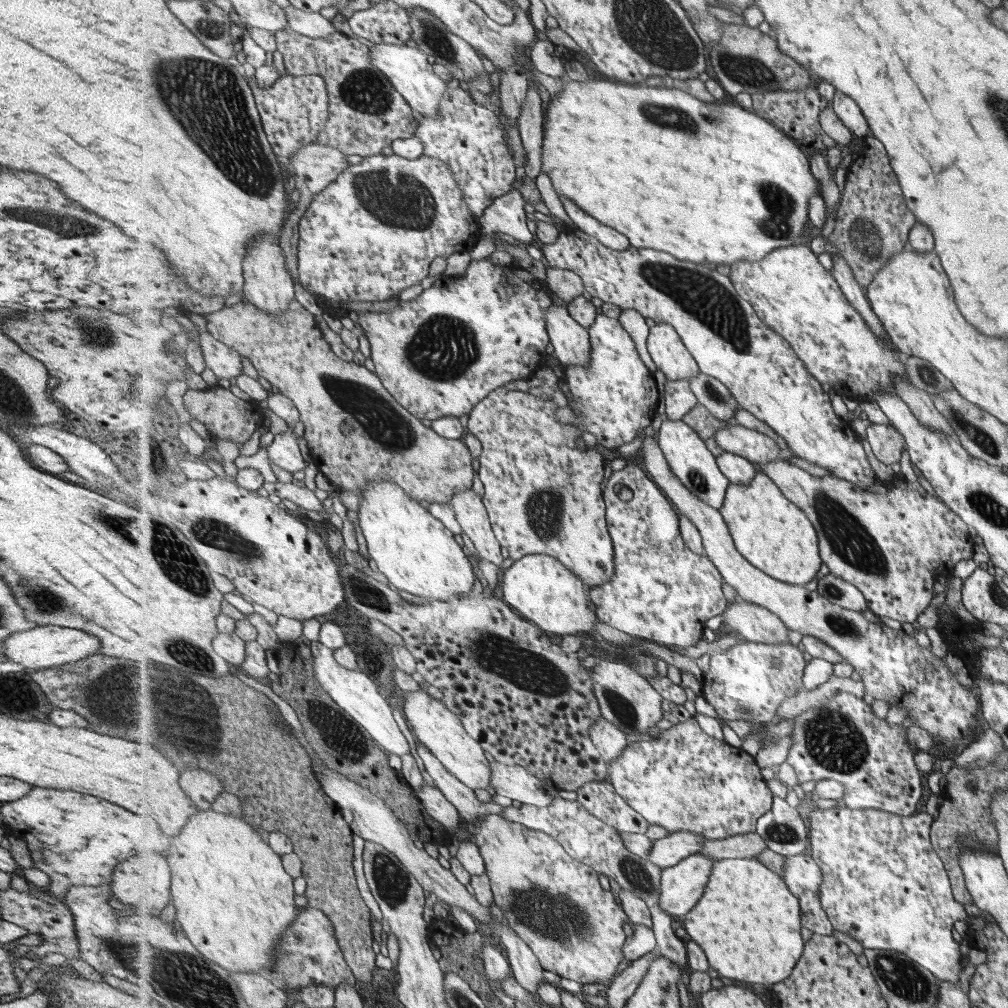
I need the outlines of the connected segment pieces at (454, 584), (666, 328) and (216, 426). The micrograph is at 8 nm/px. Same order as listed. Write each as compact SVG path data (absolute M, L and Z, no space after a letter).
M373 481L361 496L363 500L359 505L358 524L365 536L371 563L391 580L391 584L395 584L395 588L431 601L453 601L455 596L471 593L477 582L477 572L473 571L471 560L463 552L463 545L455 540L454 532L435 518L425 503L415 500L405 489L391 481Z
M657 323L652 327L647 348L668 380L689 380L700 375L698 360L670 324Z
M220 386L208 387L201 390L186 389L182 397L183 406L201 422L212 437L212 440L231 439L243 444L251 440L257 428L263 423L262 408L257 402L246 401L233 394L231 390Z

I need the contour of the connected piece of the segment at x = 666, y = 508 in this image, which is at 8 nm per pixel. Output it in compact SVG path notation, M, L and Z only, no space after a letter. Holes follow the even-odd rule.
M627 464L623 469L617 470L612 473L609 480L606 483L604 489L604 499L606 500L606 517L608 522L608 528L610 529L611 538L614 540L614 561L616 566L615 574L613 578L605 584L600 584L598 587L590 589L590 600L596 607L596 613L600 622L604 622L609 626L621 630L633 637L646 639L658 643L659 645L681 645L681 648L689 648L689 646L695 646L699 644L703 639L703 630L705 630L708 620L715 618L716 616L723 615L726 608L731 603L725 598L723 594L723 582L725 581L722 577L722 573L715 566L712 561L705 554L699 554L693 552L690 547L686 544L683 538L682 530L680 529L680 516L675 505L670 501L670 497L666 495L660 489L657 484L650 478L649 474L634 464ZM619 486L627 487L633 492L632 499L625 501L619 498Z

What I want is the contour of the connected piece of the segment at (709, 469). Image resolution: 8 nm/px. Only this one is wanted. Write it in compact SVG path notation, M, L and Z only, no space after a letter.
M666 420L661 427L656 429L660 447L671 465L672 471L683 482L683 486L691 489L701 500L713 506L723 508L728 488L731 486L729 478L719 468L717 457L708 447L703 437L684 420Z

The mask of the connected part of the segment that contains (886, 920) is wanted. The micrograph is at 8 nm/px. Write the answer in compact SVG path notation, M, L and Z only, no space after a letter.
M833 807L830 809L815 809L809 814L809 833L812 840L812 846L808 854L810 854L818 866L823 869L824 883L819 892L819 898L822 900L822 907L827 911L833 926L836 930L850 934L864 948L877 948L877 950L894 950L908 954L911 960L915 960L924 968L933 971L941 980L958 984L961 982L961 974L965 970L966 945L964 942L957 942L953 938L953 924L959 920L967 921L967 910L954 897L954 888L947 872L946 865L942 861L942 857L935 850L931 836L931 828L934 824L933 816L926 814L924 810L917 812L912 816L900 816L879 810L878 808L843 808Z

